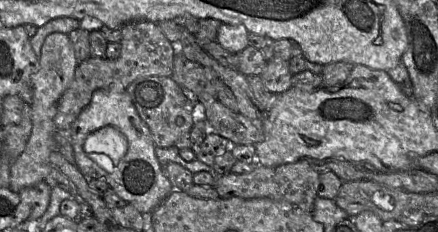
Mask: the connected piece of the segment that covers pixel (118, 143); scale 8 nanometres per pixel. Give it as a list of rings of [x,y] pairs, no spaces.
[[[112,126],[95,131],[83,143],[85,156],[103,167],[104,163],[116,167],[125,156],[127,149],[125,136]]]

